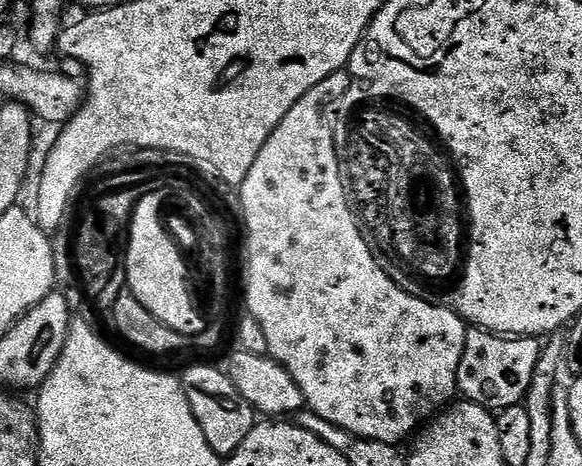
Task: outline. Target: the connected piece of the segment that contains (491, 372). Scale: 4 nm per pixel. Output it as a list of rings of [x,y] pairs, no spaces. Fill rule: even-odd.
[[[470,328],[465,334],[463,359],[457,372],[458,394],[464,400],[474,401],[490,411],[522,404],[525,393],[531,387],[542,348],[542,342],[536,337],[510,337]]]

